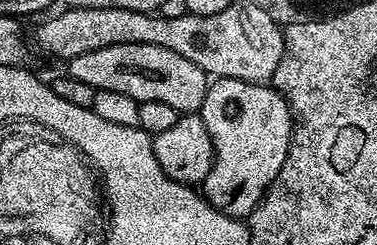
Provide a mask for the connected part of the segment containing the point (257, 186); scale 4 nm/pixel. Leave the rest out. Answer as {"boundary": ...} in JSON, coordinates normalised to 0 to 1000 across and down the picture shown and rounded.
{"boundary":[[[581,314],[557,343],[544,380],[528,473],[549,518],[549,551],[560,551],[565,571],[565,690],[538,747],[538,800],[560,829],[560,845],[602,878],[631,894],[658,890],[761,649],[761,616],[777,563],[777,457],[767,449],[756,392],[724,359],[721,343]]]}

